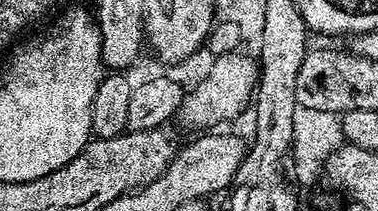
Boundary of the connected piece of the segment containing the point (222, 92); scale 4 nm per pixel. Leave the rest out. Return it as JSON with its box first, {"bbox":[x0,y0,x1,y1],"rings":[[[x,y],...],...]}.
{"bbox":[176,51,260,131],"rings":[[[242,51],[224,53],[215,56],[210,62],[210,74],[195,87],[187,92],[182,99],[182,106],[178,108],[176,121],[186,129],[206,131],[211,127],[222,127],[225,121],[238,117],[247,112],[252,98],[258,87],[260,65],[257,60],[245,57]]]}

